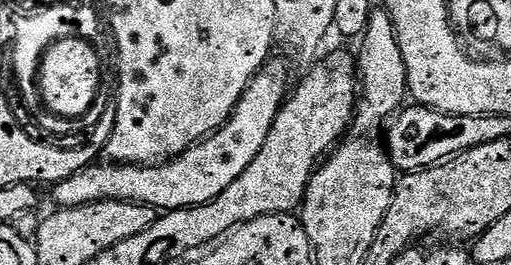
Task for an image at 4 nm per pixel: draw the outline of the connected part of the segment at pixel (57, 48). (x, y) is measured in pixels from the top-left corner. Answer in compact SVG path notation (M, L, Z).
M78 38L62 39L45 52L37 82L44 106L50 114L76 121L76 118L91 112L102 91L102 63L99 56L101 54L93 44Z

